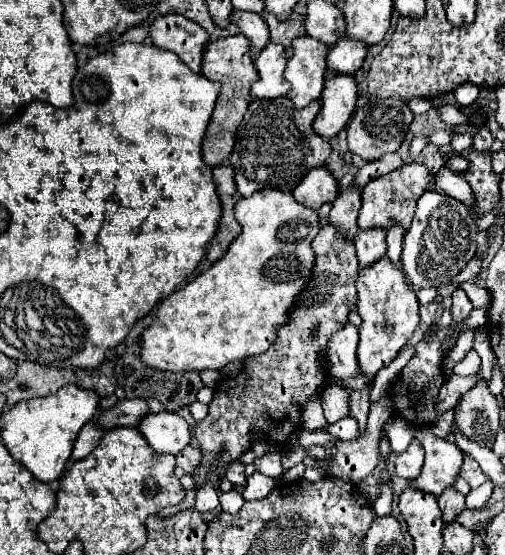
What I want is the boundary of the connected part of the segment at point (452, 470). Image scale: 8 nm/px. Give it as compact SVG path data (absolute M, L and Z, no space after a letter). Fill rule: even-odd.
M420 425L414 435L426 449L426 461L418 479L410 481L410 487L438 497L446 487L454 485L462 467L462 451L454 443L436 437L426 425Z

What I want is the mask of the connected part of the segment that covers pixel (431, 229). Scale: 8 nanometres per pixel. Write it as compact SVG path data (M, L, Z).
M430 189L422 193L402 243L402 269L408 281L418 289L448 285L476 255L476 235L474 217L462 201Z

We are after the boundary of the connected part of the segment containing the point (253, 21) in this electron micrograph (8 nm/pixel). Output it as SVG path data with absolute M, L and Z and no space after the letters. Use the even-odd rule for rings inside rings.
M232 11L230 21L238 25L238 31L248 37L250 41L250 55L256 57L268 43L268 25L262 19L262 15L252 13L252 11Z

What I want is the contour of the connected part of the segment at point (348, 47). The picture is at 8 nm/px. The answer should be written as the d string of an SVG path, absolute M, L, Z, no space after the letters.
M342 37L328 53L326 75L354 75L366 57L366 47L362 41Z

